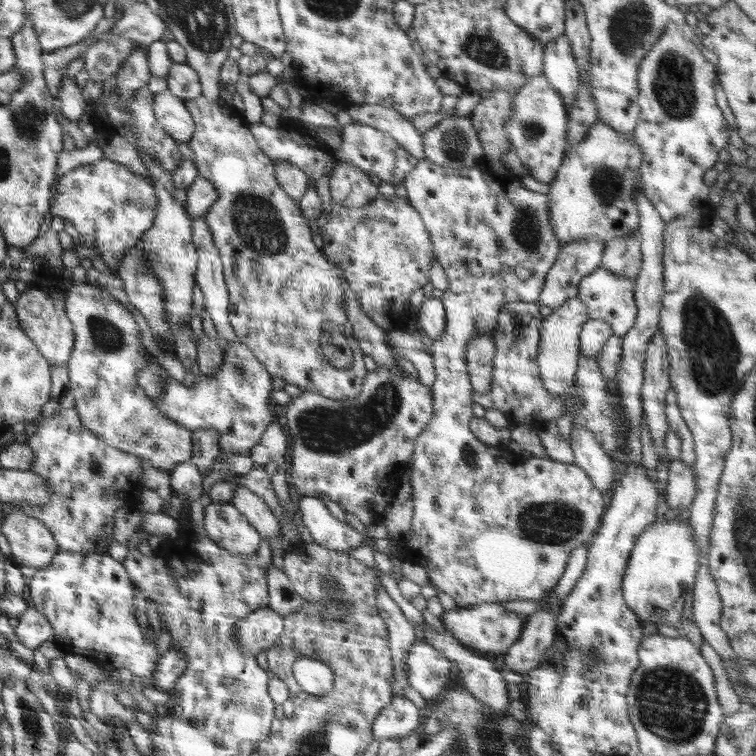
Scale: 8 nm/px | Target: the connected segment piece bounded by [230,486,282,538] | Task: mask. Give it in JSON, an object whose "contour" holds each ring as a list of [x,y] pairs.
{"contour":[[[240,486],[232,493],[230,502],[248,519],[262,538],[282,536],[278,519],[272,515],[264,499],[254,492]]]}

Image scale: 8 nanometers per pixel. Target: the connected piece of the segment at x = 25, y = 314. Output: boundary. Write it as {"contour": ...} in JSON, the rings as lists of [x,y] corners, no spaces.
{"contour":[[[58,286],[50,288],[50,292],[44,290],[30,290],[19,294],[18,300],[14,307],[17,319],[20,321],[22,330],[28,338],[34,341],[40,354],[48,360],[52,367],[64,366],[70,358],[75,332],[72,323],[66,316],[65,311],[65,294],[67,289],[62,290]]]}

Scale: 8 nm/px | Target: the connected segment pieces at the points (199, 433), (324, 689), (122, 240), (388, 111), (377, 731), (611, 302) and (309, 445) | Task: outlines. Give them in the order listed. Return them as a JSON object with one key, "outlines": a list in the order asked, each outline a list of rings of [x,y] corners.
{"outlines":[[[[208,427],[196,429],[192,433],[193,449],[190,461],[199,468],[202,476],[206,476],[211,472],[209,468],[212,462],[214,462],[221,453],[219,436],[214,429]]],[[[300,657],[292,665],[292,674],[301,690],[309,695],[325,695],[332,690],[334,675],[332,670],[320,660]]],[[[104,158],[92,162],[90,165],[80,166],[64,175],[64,177],[60,177],[57,190],[56,198],[50,204],[52,216],[56,215],[63,220],[70,221],[80,235],[89,234],[94,236],[99,257],[102,258],[108,268],[118,274],[124,253],[130,247],[138,244],[139,239],[142,238],[142,233],[148,230],[155,221],[158,199],[152,184],[142,176],[132,173],[126,166]]],[[[364,104],[362,106],[347,106],[346,112],[353,121],[360,122],[390,134],[395,142],[400,144],[411,156],[418,161],[425,158],[422,136],[418,133],[411,121],[406,120],[393,108],[380,104]]],[[[392,697],[374,720],[373,740],[381,743],[384,739],[410,735],[419,726],[422,715],[422,710],[406,697]]],[[[598,267],[587,274],[578,285],[577,297],[586,305],[589,318],[603,320],[610,325],[614,336],[623,336],[634,326],[637,306],[634,298],[634,283],[631,278],[616,276],[606,267]]],[[[378,365],[373,372],[367,371],[362,391],[358,396],[355,396],[352,399],[334,400],[326,398],[318,393],[306,392],[306,390],[303,390],[302,394],[291,398],[291,402],[286,408],[286,426],[288,426],[288,434],[290,434],[290,440],[292,442],[290,473],[287,475],[286,480],[291,487],[293,494],[297,496],[308,495],[319,498],[322,495],[326,495],[329,499],[337,502],[346,512],[355,514],[365,526],[382,523],[386,509],[394,502],[401,476],[408,472],[409,466],[407,460],[413,454],[415,438],[424,430],[424,428],[426,428],[426,425],[429,424],[432,415],[433,393],[420,382],[418,377],[415,378],[405,371],[393,371],[392,369],[380,365]]]]}

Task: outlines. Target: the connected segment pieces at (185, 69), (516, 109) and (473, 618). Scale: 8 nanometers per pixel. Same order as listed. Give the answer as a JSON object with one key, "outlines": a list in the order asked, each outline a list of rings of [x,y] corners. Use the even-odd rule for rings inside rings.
{"outlines":[[[[172,63],[167,76],[167,89],[183,101],[202,95],[197,72],[188,64]]],[[[543,74],[530,78],[522,88],[512,95],[512,114],[508,122],[504,124],[504,133],[508,135],[508,141],[522,164],[530,171],[530,177],[538,182],[551,183],[555,181],[556,174],[562,166],[566,152],[566,107],[562,103],[562,97],[550,86]]],[[[483,603],[468,608],[458,607],[456,610],[445,610],[441,621],[446,627],[446,632],[466,648],[493,652],[501,656],[508,652],[510,646],[514,646],[514,642],[519,640],[524,624],[528,622],[528,616],[509,612],[500,603]]]]}

